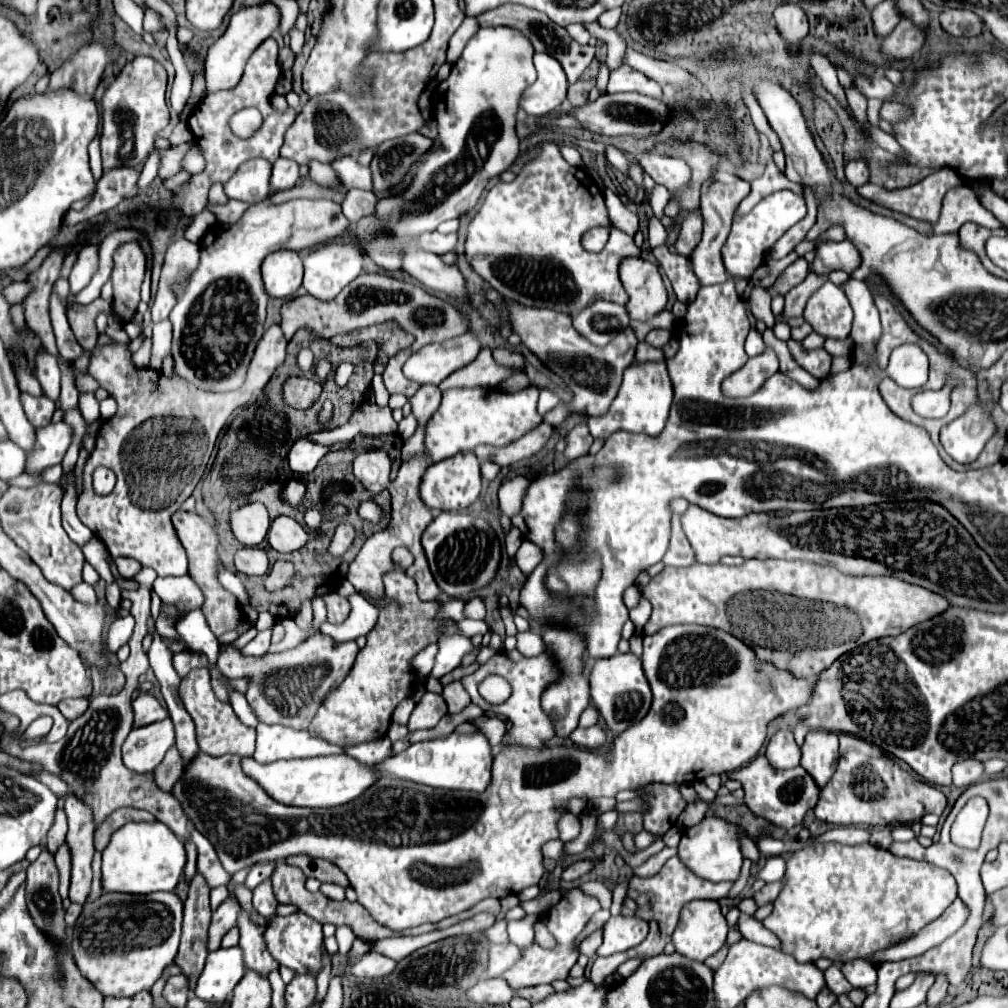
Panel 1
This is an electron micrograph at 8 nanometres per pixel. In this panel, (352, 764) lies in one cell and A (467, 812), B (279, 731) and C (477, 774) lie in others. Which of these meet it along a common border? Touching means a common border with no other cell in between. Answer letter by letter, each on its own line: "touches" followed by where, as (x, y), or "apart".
A: touches (296, 805)
B: touches (296, 758)
C: touches (376, 771)

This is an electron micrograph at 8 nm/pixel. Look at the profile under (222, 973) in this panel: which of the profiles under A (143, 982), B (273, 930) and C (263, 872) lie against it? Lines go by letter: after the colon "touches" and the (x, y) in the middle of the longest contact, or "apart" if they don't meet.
A: apart
B: apart
C: apart

